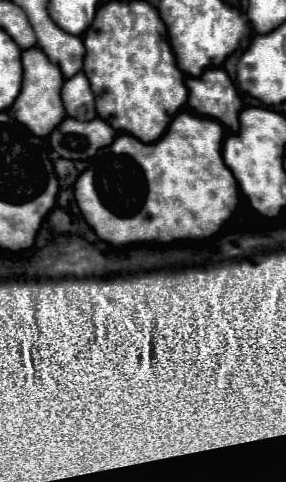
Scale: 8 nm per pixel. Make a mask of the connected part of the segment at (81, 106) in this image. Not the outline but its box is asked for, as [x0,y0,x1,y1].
[62,73,96,121]

